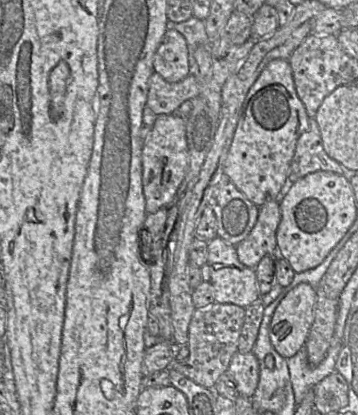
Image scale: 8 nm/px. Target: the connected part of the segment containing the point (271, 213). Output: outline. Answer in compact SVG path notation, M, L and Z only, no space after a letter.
M269 200L259 207L258 219L249 235L236 246L239 261L255 269L266 255L277 255L276 232L281 221L280 202Z

